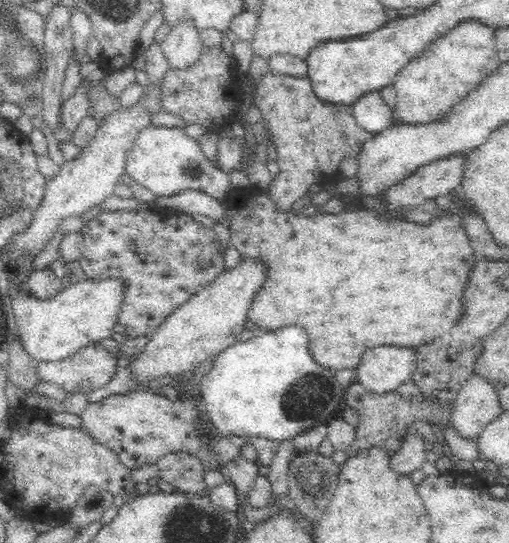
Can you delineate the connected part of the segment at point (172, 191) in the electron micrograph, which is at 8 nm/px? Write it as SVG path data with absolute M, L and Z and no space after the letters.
M181 127L144 129L126 159L125 171L140 185L159 196L174 196L186 190L200 190L224 203L234 188L229 173L204 155L199 141L188 137Z

